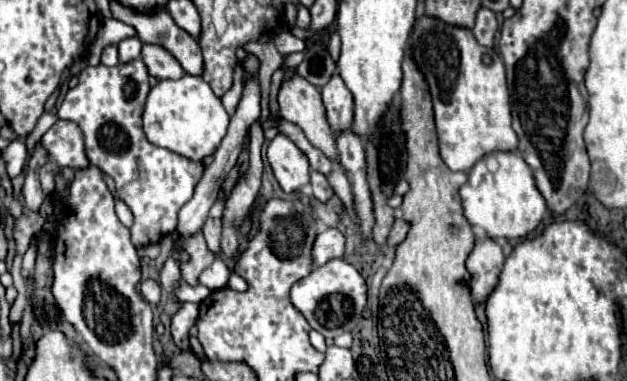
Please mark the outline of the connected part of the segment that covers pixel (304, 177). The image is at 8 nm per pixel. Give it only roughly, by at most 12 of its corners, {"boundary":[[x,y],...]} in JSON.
{"boundary":[[285,135],[267,149],[275,179],[289,195],[309,183],[309,161]]}

